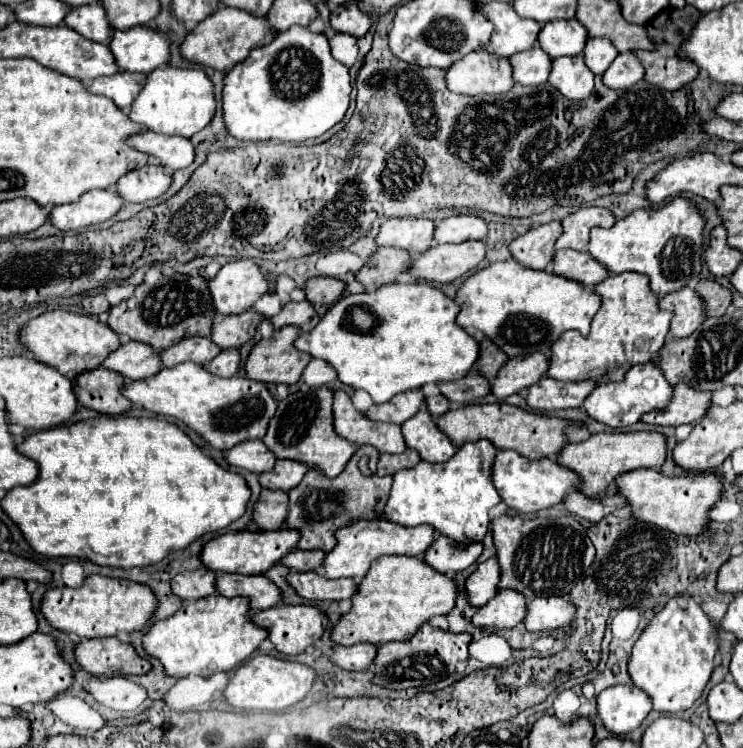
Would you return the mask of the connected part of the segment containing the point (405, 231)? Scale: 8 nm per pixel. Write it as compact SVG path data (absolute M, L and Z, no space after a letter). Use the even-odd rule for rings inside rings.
M392 218L380 226L376 246L396 246L410 254L426 252L432 244L434 222L424 218Z

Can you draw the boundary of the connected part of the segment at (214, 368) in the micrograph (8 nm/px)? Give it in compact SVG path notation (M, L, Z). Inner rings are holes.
M222 350L214 360L204 366L210 374L220 378L230 378L240 368L240 352L238 350Z

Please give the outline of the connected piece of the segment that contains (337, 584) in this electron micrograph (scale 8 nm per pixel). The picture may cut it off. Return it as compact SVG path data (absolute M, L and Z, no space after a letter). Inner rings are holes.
M290 572L286 580L296 590L298 596L306 600L316 600L316 602L352 598L356 592L354 580L350 578L326 580L316 572Z

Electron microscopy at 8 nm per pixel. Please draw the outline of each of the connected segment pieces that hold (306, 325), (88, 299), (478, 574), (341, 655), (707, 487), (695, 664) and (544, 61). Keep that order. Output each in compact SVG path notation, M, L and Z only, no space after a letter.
M308 300L302 302L288 302L282 306L282 310L270 318L274 328L282 328L282 326L298 326L302 332L310 332L316 324L318 324L318 314L314 310L314 306L310 306Z
M96 294L96 296L84 296L82 298L82 308L92 314L92 316L98 316L100 312L106 312L110 308L108 300L104 294Z
M490 558L468 576L466 584L466 600L472 606L486 604L498 592L498 560Z
M354 644L354 646L334 646L330 662L344 670L364 670L374 664L374 650L372 644Z
M638 468L618 476L616 488L616 494L626 498L632 518L684 536L700 534L708 524L706 512L722 498L722 482L714 474L686 474L680 478L668 478L652 468Z
M678 594L652 618L632 648L628 672L632 682L648 692L654 710L658 712L682 712L688 710L706 688L712 670L714 656L718 654L718 626L704 614L700 602L690 594Z
M536 44L526 52L518 52L512 58L514 64L514 82L524 86L542 86L548 82L552 58Z

